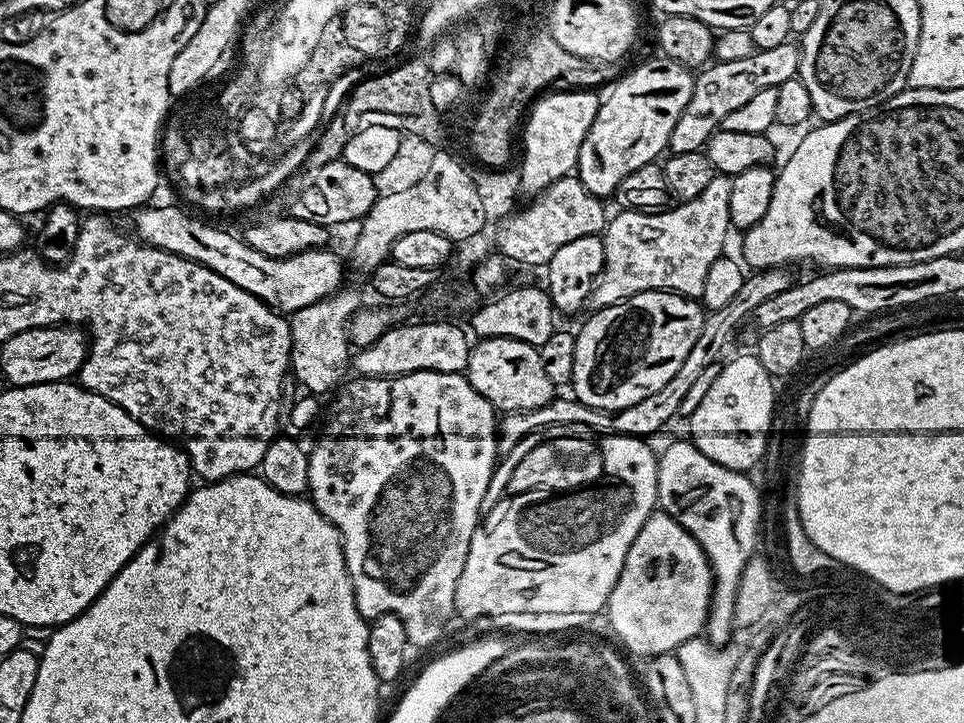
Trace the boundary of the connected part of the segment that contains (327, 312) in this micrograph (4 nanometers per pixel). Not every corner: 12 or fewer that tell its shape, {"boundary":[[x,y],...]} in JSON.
{"boundary":[[342,288],[291,313],[291,375],[333,391],[350,364],[348,322]]}

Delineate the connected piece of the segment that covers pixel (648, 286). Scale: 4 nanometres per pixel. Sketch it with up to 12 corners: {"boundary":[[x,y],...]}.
{"boundary":[[731,179],[662,212],[617,211],[593,309],[698,298],[730,233]]}

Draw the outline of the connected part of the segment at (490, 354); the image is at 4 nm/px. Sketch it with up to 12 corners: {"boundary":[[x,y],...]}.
{"boundary":[[477,339],[470,386],[504,414],[554,398],[539,348]]}

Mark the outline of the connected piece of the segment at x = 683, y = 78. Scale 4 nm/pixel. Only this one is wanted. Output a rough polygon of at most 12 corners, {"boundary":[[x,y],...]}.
{"boundary":[[667,56],[601,99],[575,171],[590,194],[653,163],[694,90]]}

